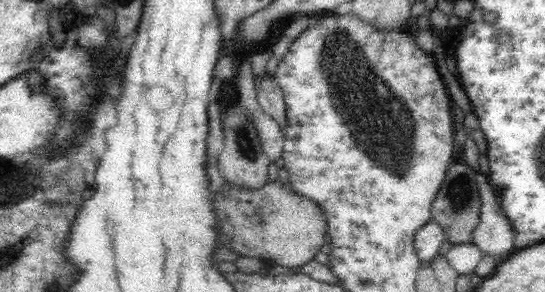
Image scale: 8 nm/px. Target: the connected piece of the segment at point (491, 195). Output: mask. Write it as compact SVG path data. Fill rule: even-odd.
M465 142L463 156L465 156L465 165L475 171L475 185L477 185L479 202L481 203L479 224L477 224L471 234L471 243L475 244L484 255L493 254L493 256L500 256L500 258L504 260L516 251L514 248L515 231L513 230L510 220L506 217L504 211L501 210L499 199L488 181L488 175L481 171L479 163L481 154L477 144L475 142Z

